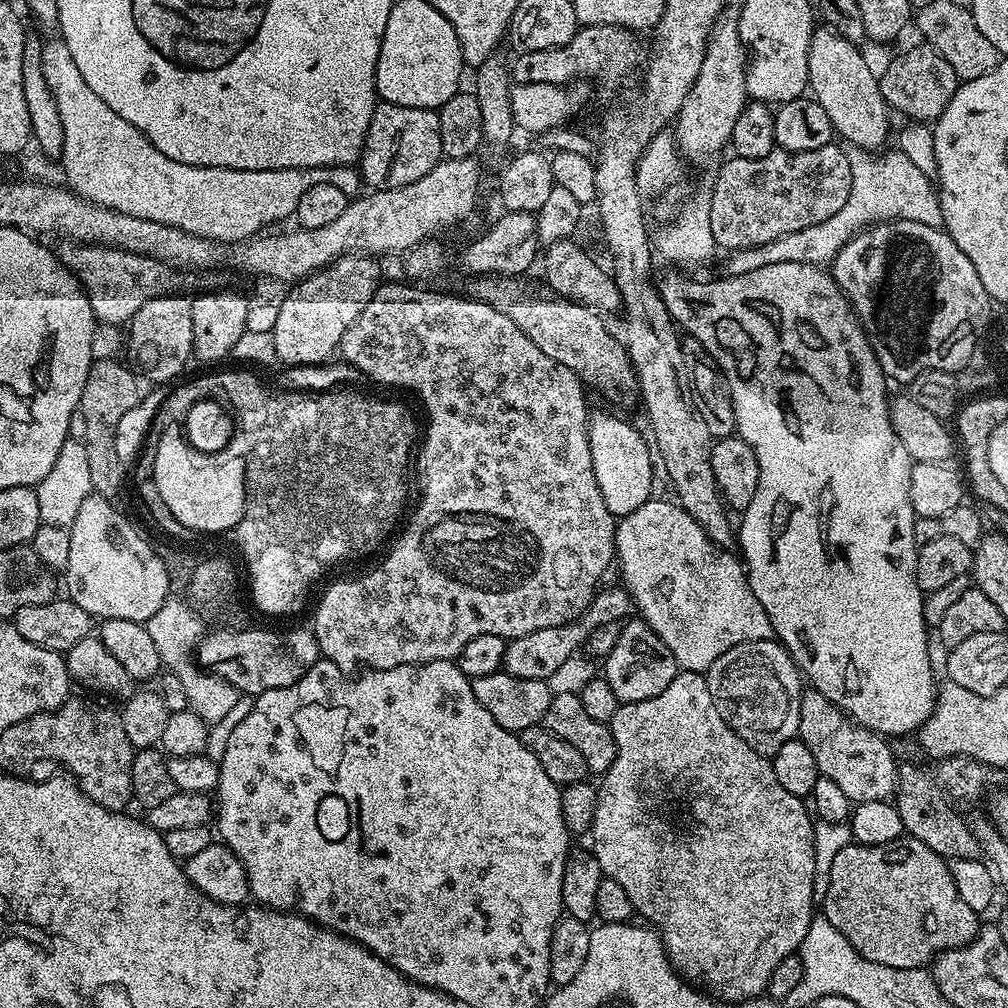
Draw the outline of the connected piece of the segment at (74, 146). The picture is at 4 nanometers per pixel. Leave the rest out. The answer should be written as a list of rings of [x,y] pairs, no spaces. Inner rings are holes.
[[[52,39],[56,40],[48,40],[42,48],[42,73],[61,114],[63,143],[58,164],[64,167],[63,183],[83,200],[146,222],[162,222],[221,245],[235,246],[263,233],[267,224],[276,224],[287,216],[289,219],[306,190],[322,186],[322,182],[338,186],[349,198],[361,195],[360,173],[352,166],[230,170],[190,166],[166,158],[158,146],[130,126],[122,114],[114,114],[90,90],[64,39]]]

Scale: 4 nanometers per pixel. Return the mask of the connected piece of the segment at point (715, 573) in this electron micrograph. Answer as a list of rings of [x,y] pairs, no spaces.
[[[650,498],[638,510],[619,517],[614,560],[618,568],[620,564],[623,587],[632,596],[639,619],[662,638],[677,665],[683,671],[704,674],[726,650],[746,642],[773,639],[772,623],[758,598],[754,598],[754,590],[750,590],[743,563],[731,551],[719,548],[679,503],[656,499]]]

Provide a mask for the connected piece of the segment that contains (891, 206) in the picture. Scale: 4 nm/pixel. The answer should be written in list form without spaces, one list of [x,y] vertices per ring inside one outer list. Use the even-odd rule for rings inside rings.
[[[849,147],[850,196],[838,214],[818,222],[818,226],[808,226],[806,230],[796,230],[769,244],[757,248],[741,248],[728,259],[727,275],[737,276],[764,266],[774,266],[774,262],[802,262],[803,264],[827,265],[854,238],[866,228],[883,224],[890,220],[922,222],[922,226],[943,229],[941,195],[933,177],[927,176],[906,158],[899,150],[885,151],[885,156],[869,154],[865,149]]]

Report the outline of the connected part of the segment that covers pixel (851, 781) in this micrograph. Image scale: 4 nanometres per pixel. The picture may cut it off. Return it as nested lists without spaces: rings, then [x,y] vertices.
[[[804,690],[800,693],[798,738],[810,749],[810,754],[814,754],[814,762],[818,762],[820,775],[830,778],[830,782],[835,782],[841,788],[842,794],[846,794],[846,798],[852,800],[853,805],[888,800],[895,793],[898,757],[893,752],[891,743],[877,732],[871,732],[868,728],[855,724],[842,709],[834,706],[834,702],[822,698],[822,694],[815,690]]]

